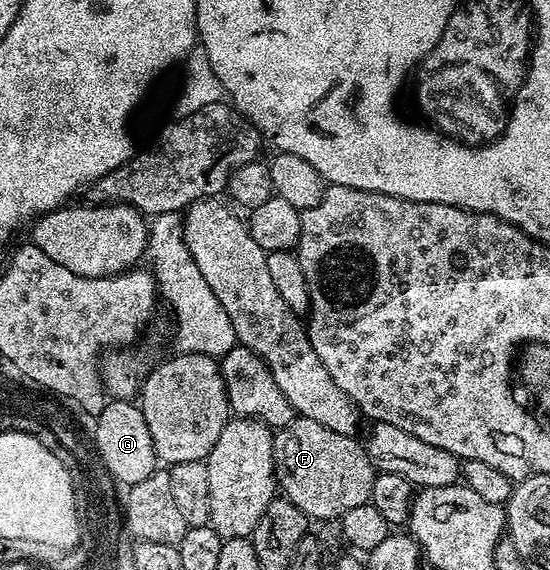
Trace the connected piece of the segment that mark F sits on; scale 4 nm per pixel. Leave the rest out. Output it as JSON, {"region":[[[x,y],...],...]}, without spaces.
{"region":[[[295,417],[273,435],[277,485],[283,497],[313,521],[337,521],[347,511],[370,502],[376,470],[365,445],[357,437],[337,434],[314,419]]]}

